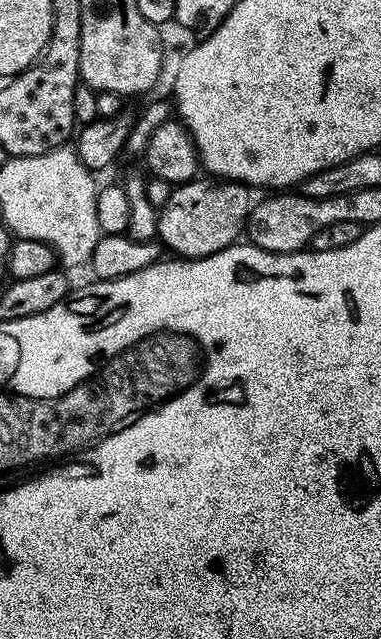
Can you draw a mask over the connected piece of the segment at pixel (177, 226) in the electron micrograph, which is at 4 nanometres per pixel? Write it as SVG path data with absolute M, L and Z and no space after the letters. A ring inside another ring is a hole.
M207 176L178 183L172 189L167 203L158 207L158 241L175 253L172 255L183 260L208 258L229 249L240 241L244 233L247 217L251 215L253 205L251 194L252 191L241 182L212 180Z

